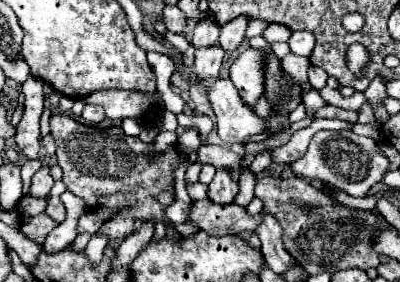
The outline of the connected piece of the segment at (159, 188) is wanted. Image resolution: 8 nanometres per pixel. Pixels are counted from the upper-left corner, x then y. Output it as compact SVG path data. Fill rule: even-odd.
M53 112L51 114L51 136L57 142L57 164L63 168L63 182L67 186L69 192L73 192L75 196L81 196L83 200L87 200L87 204L91 206L111 206L117 210L115 218L105 222L101 226L101 230L97 234L107 234L109 236L109 244L121 244L125 236L129 236L135 230L137 218L139 222L153 218L169 222L165 218L165 208L159 204L157 196L159 192L173 192L173 170L179 164L179 152L175 148L169 148L163 156L157 156L155 160L147 160L145 158L145 144L139 138L127 136L123 134L121 128L99 128L99 126L85 126L81 122L77 122L75 118L71 118L69 114L59 114Z

